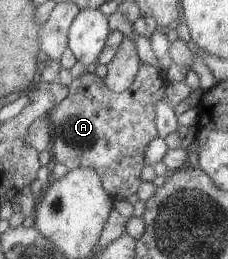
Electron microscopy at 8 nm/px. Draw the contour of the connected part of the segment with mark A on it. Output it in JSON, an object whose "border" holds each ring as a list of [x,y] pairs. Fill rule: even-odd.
{"border":[[[140,63],[138,72],[132,84],[122,92],[112,92],[96,73],[84,73],[73,78],[69,84],[68,96],[50,109],[48,115],[52,121],[50,154],[53,163],[61,162],[69,170],[88,167],[93,168],[100,176],[106,192],[116,199],[127,199],[138,192],[138,186],[143,182],[140,178],[145,164],[145,148],[153,138],[159,136],[156,125],[156,103],[166,101],[168,80],[164,79],[164,70],[159,71],[149,63]]]}

